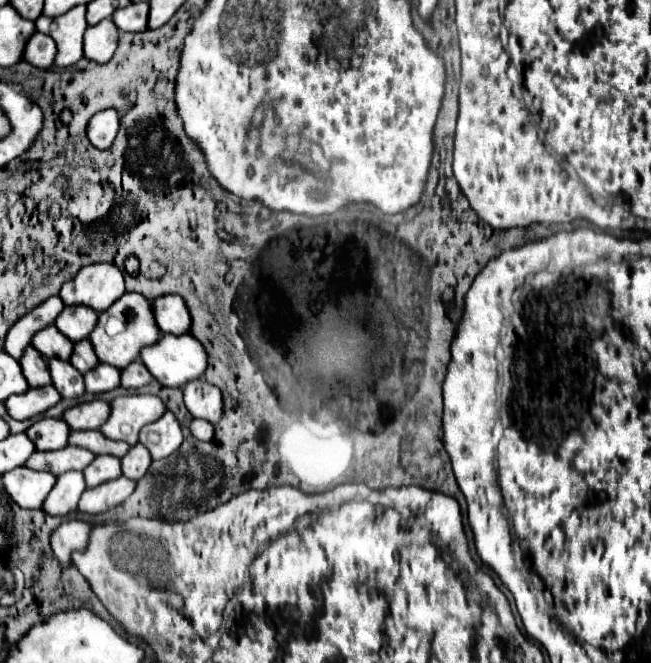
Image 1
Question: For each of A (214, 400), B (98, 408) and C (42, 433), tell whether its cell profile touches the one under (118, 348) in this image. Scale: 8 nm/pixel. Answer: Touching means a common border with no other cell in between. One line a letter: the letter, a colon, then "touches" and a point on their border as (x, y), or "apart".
A: apart
B: apart
C: apart

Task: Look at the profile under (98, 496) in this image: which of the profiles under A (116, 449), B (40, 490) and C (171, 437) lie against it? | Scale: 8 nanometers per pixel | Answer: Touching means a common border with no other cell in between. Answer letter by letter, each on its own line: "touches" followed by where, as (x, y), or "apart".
A: apart
B: apart
C: apart

